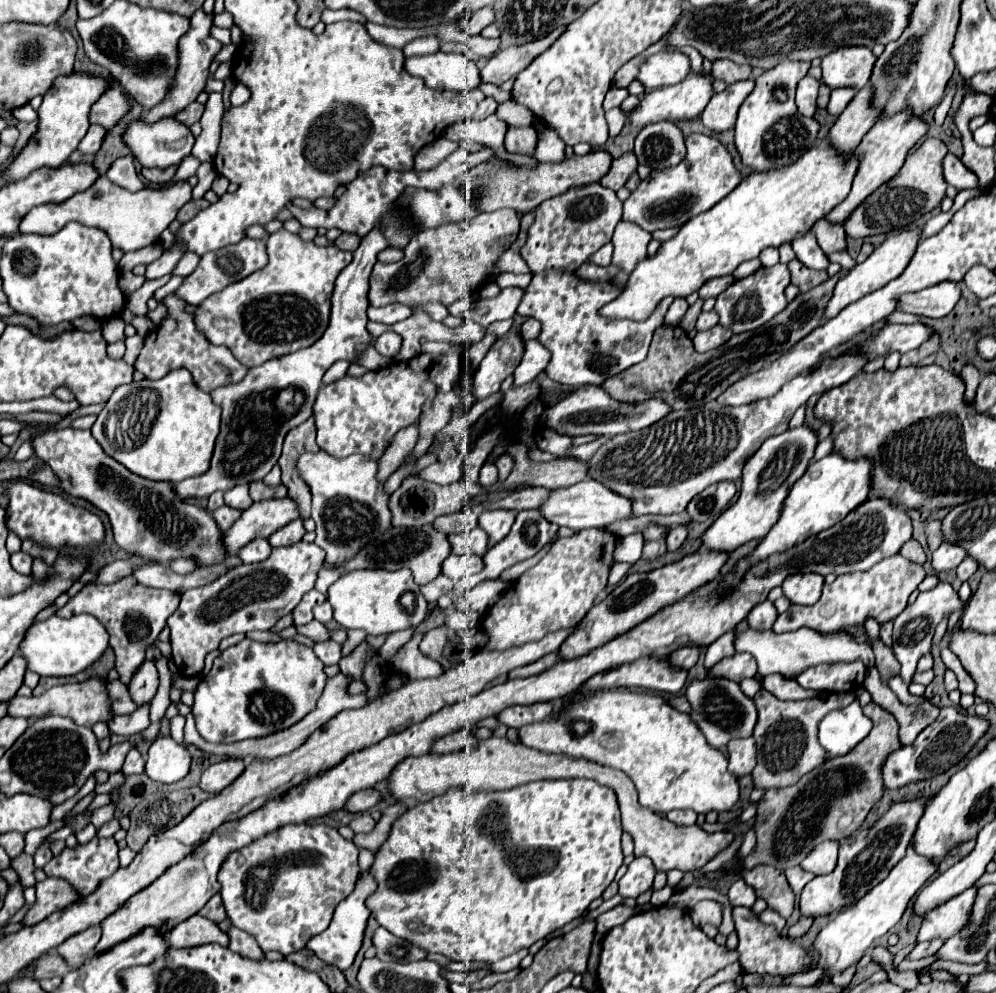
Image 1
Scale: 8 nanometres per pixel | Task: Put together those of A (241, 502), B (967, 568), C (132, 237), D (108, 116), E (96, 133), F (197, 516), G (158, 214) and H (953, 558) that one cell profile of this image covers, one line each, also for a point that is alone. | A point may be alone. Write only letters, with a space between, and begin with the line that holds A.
A
B
C G
D
E
F
H

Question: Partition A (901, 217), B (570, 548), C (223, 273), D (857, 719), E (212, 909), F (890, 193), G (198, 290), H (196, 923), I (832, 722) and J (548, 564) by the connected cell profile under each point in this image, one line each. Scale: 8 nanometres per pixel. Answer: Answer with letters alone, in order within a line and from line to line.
A F
B J
C G
D I
E
H

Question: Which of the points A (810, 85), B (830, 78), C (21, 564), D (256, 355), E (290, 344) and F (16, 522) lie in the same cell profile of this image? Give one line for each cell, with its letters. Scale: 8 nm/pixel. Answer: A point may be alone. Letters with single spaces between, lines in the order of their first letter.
A
B
C
D E
F

